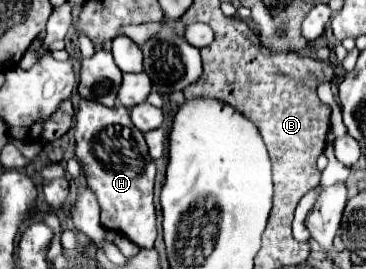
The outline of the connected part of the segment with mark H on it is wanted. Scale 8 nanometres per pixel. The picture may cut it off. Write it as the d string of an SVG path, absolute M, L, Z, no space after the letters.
M80 100L74 140L76 158L100 202L102 226L124 234L140 248L152 248L156 240L156 210L152 202L156 164L148 156L144 134L132 124L128 110L122 104L108 108L94 100Z

